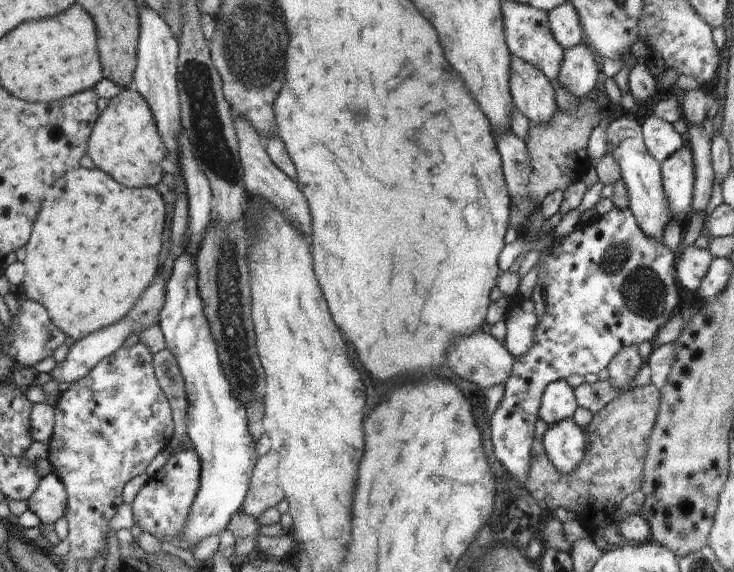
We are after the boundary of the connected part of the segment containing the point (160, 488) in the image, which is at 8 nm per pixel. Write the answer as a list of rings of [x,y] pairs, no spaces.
[[[179,448],[172,453],[162,470],[156,472],[147,485],[138,493],[132,506],[134,508],[135,525],[156,536],[158,541],[168,542],[181,549],[193,552],[195,547],[190,547],[185,542],[184,519],[188,506],[201,487],[201,458],[192,449]]]

